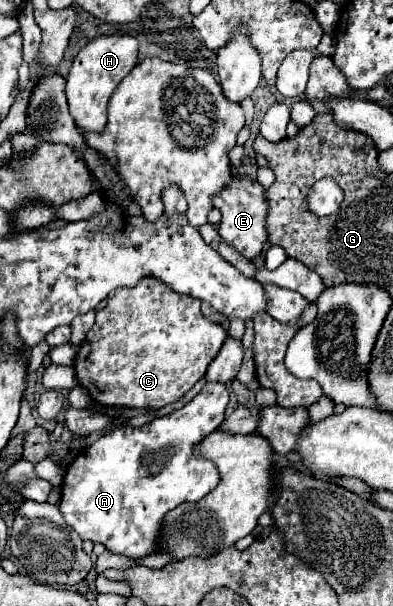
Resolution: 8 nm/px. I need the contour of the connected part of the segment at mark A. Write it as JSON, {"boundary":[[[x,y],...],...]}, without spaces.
{"boundary":[[[207,382],[190,402],[167,416],[155,418],[139,428],[119,428],[89,448],[81,450],[79,456],[69,464],[63,486],[59,510],[63,520],[83,538],[91,542],[101,542],[109,552],[127,558],[145,558],[155,552],[155,540],[159,538],[163,516],[183,502],[197,502],[207,496],[219,484],[219,472],[211,460],[197,456],[195,446],[221,426],[229,402],[229,392],[225,384]]]}

